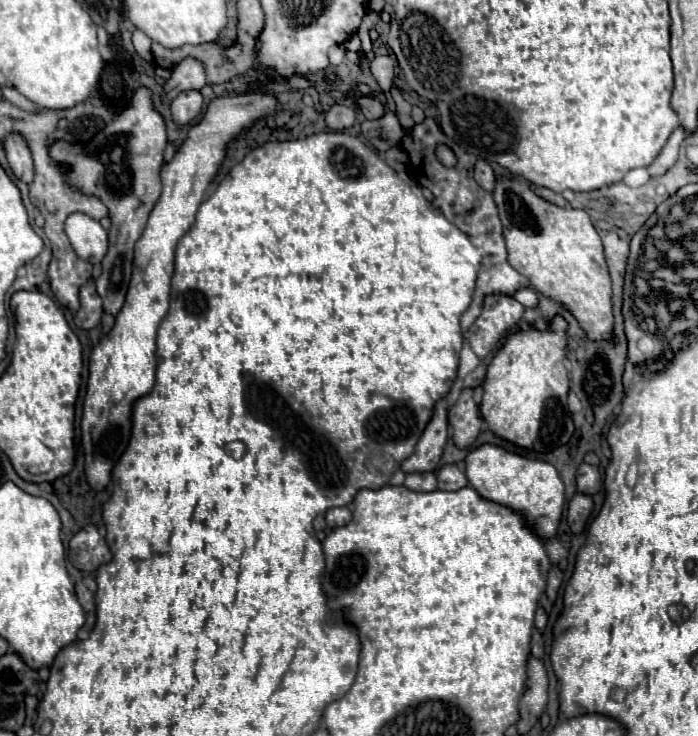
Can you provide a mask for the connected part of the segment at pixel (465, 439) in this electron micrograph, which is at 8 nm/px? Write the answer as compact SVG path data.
M463 388L459 400L449 410L449 424L453 426L453 440L459 448L467 448L475 442L481 430L481 412L473 400L473 388Z

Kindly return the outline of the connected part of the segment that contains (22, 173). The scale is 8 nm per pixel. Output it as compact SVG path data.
M11 132L5 142L5 152L7 152L7 160L9 166L13 168L13 174L19 180L25 180L27 184L33 180L33 158L27 146L27 140L19 134L19 132Z

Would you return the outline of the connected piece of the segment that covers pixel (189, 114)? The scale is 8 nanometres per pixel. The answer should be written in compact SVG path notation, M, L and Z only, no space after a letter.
M199 90L181 92L171 102L171 116L177 124L187 124L201 116L201 106L203 106L203 96Z

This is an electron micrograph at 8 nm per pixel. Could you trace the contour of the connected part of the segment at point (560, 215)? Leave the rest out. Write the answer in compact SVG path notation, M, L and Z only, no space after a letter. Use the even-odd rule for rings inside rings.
M497 176L493 200L503 224L509 264L525 274L537 292L559 300L573 312L591 340L613 336L611 280L603 256L601 238L585 210L561 208L537 196L529 182L513 176Z

